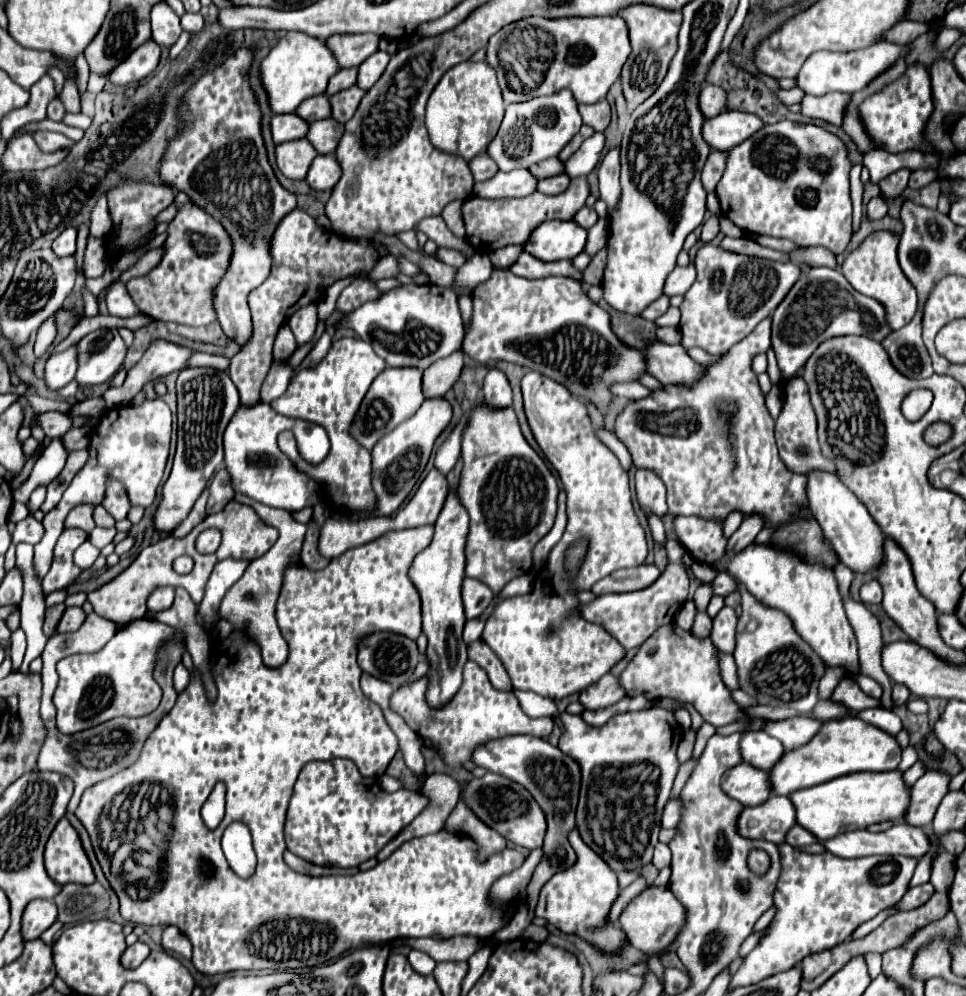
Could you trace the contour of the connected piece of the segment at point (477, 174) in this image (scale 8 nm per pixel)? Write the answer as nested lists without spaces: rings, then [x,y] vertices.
[[[486,154],[474,156],[474,158],[468,162],[468,166],[470,166],[470,172],[472,172],[472,176],[474,176],[476,182],[488,180],[488,178],[492,178],[492,176],[498,172],[496,162],[492,162],[492,158],[488,158]]]

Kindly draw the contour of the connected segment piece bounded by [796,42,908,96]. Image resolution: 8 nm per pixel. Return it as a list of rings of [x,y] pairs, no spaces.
[[[872,44],[868,48],[860,48],[854,52],[814,52],[808,56],[808,60],[802,64],[798,76],[796,76],[796,86],[804,90],[804,94],[812,96],[824,96],[828,92],[846,92],[852,94],[856,90],[862,90],[874,76],[878,76],[882,70],[886,70],[890,64],[896,62],[898,56],[906,56],[908,48],[906,46],[896,46],[896,44]]]

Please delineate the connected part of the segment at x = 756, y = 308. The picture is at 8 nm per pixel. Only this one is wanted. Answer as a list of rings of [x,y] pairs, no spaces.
[[[704,244],[696,252],[694,266],[698,272],[696,282],[684,294],[684,302],[680,306],[682,346],[686,350],[698,346],[708,354],[724,354],[734,344],[744,340],[758,326],[758,322],[776,310],[802,274],[798,264],[750,258],[726,252],[714,244]]]

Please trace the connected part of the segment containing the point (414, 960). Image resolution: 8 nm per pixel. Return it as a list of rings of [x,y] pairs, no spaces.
[[[412,950],[412,952],[410,952],[410,964],[412,964],[420,974],[432,974],[432,970],[434,970],[434,966],[436,966],[436,962],[434,962],[428,954],[424,954],[424,952],[420,952],[420,950]]]

